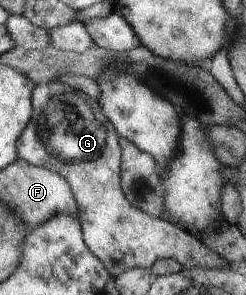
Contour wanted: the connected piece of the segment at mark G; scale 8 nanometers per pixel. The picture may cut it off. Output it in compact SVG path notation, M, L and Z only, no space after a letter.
M57 82L39 83L31 95L33 114L31 120L17 139L17 159L27 160L29 164L46 168L61 175L72 186L77 201L78 220L80 221L83 238L89 250L103 262L103 266L116 277L133 267L151 268L153 263L161 259L177 260L184 268L230 268L229 262L219 256L215 250L205 244L191 232L186 232L175 223L163 218L155 218L137 210L123 196L121 188L120 164L122 150L119 144L117 129L103 114L101 105L93 98L67 84Z

